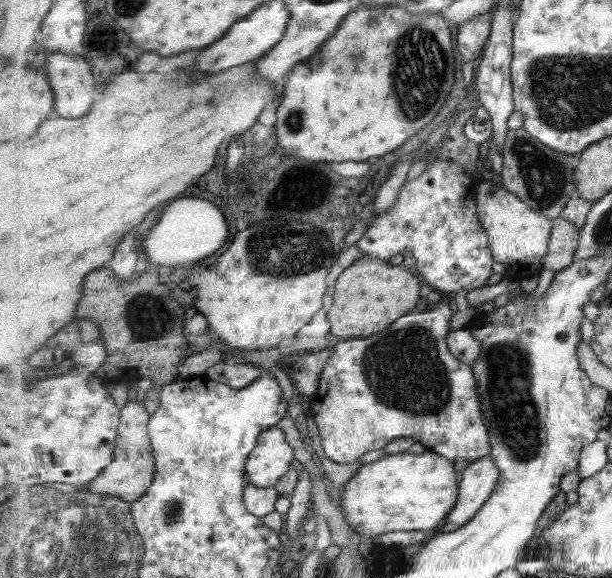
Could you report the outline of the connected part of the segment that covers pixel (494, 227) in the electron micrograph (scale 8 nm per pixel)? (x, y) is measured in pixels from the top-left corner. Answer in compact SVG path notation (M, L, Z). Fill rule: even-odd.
M490 181L479 184L478 215L490 236L490 247L495 262L511 264L525 260L529 256L545 258L549 254L554 221L543 213L535 212L529 204L525 204L514 192L509 192L504 186L499 188Z

